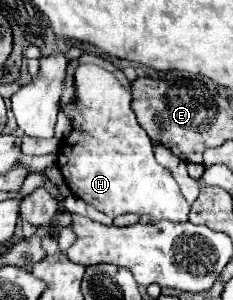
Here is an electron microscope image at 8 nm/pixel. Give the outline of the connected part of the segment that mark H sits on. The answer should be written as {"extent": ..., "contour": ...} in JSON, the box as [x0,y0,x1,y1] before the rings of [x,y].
{"extent":[57,63,191,221],"contour":[[[91,63],[79,65],[75,71],[75,97],[65,107],[65,115],[71,119],[71,133],[61,141],[57,167],[61,169],[65,183],[75,197],[93,205],[97,211],[105,213],[111,219],[123,213],[137,213],[149,215],[151,221],[187,221],[191,205],[181,195],[181,189],[171,173],[155,161],[153,143],[149,141],[145,129],[137,123],[135,113],[131,111],[131,91],[125,89],[113,73]]]}

